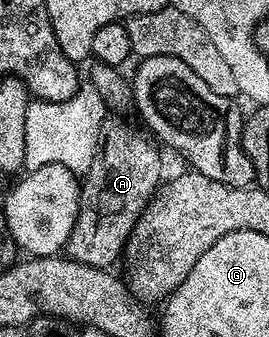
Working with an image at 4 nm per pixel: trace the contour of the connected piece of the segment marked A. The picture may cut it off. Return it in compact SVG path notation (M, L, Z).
M107 117L101 122L96 155L80 184L79 213L64 248L68 258L93 268L114 266L162 182L158 144L144 130L136 131L119 118L123 117Z

